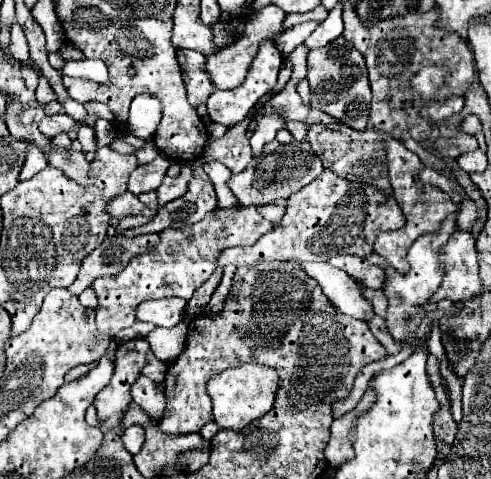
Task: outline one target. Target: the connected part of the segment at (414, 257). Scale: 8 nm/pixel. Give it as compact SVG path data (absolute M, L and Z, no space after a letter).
M450 215L438 233L434 235L424 235L420 239L414 241L414 245L410 247L408 251L408 263L412 265L410 271L406 275L400 275L394 271L394 267L386 267L384 273L386 273L386 281L384 281L384 293L390 301L388 305L388 317L386 317L386 325L392 333L392 337L396 341L402 341L404 337L414 337L414 331L416 327L422 323L422 319L428 315L426 309L422 309L422 305L426 305L430 301L430 295L440 287L440 281L444 277L444 267L438 263L438 257L442 255L442 245L448 241L448 237L454 233L454 227L456 227L456 215Z

